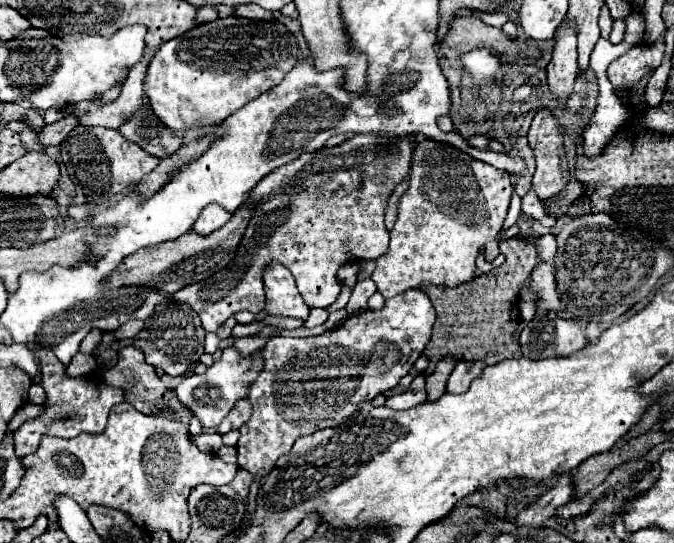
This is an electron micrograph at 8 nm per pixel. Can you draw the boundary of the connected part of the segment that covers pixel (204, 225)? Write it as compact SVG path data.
M210 204L208 208L204 208L204 212L200 214L200 218L194 224L194 232L200 236L208 236L214 230L218 230L220 226L224 226L230 220L230 212L222 212L222 208L218 208L218 204Z

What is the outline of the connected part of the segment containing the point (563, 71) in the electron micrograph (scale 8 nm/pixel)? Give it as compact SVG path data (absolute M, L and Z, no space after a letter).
M560 24L554 36L554 54L546 66L550 90L558 100L566 100L572 94L574 80L578 76L578 54L576 54L576 26Z

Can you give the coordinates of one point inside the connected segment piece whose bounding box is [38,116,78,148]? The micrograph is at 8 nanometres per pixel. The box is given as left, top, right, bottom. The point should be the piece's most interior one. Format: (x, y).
(51, 135)

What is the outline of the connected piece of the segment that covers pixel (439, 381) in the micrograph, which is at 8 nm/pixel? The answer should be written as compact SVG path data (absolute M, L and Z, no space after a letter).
M444 358L442 364L436 366L434 374L426 378L426 400L428 400L428 402L436 402L436 400L446 392L446 380L448 380L454 364L456 364L456 362Z

